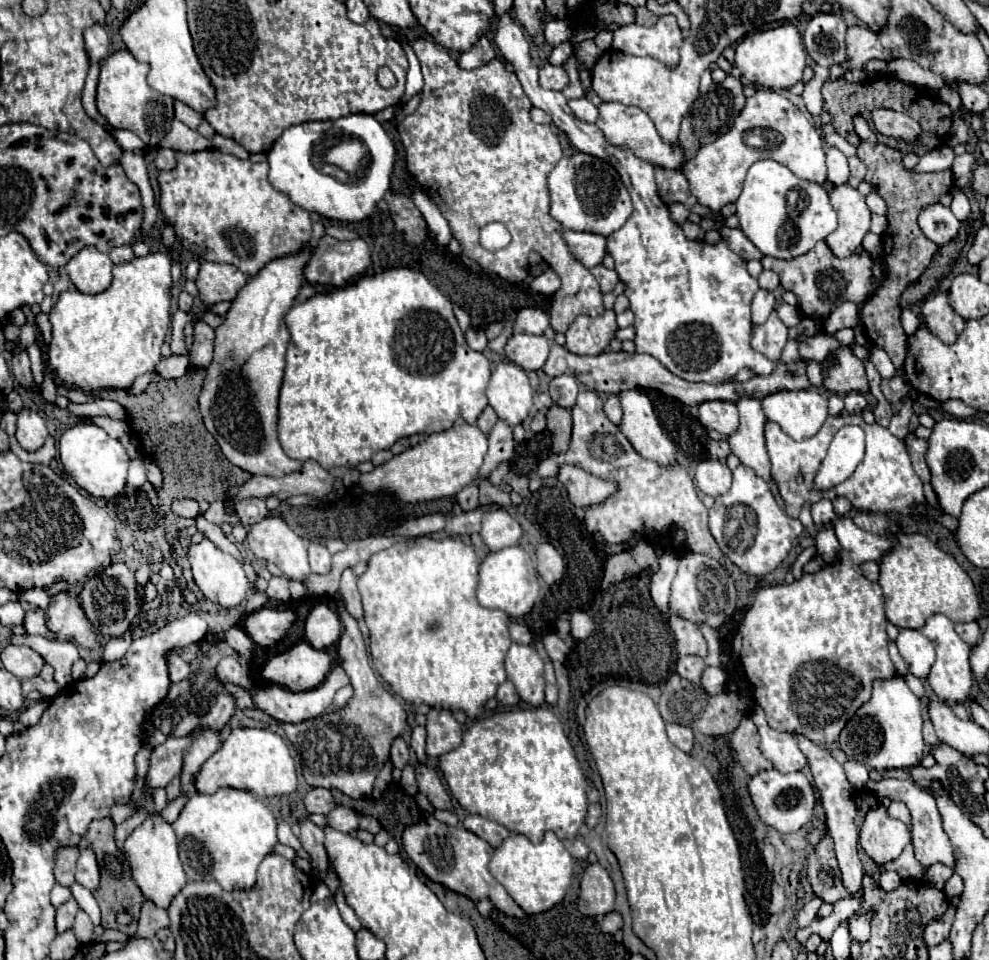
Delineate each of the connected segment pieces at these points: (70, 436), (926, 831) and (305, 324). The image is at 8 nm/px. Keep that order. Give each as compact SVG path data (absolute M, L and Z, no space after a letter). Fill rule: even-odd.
M75 424L73 428L63 432L59 440L59 452L65 472L91 496L115 498L123 492L129 458L123 450L123 444L119 440L113 440L103 428L95 424Z
M883 778L881 782L869 780L869 784L865 786L865 790L871 790L877 796L889 796L891 800L901 800L901 802L907 804L907 808L911 812L911 822L913 822L913 848L915 848L915 858L919 860L919 864L925 870L929 866L937 864L937 862L955 868L955 854L951 850L951 840L947 838L947 834L945 834L945 830L941 826L943 822L941 822L941 814L937 810L937 802L935 802L935 798L927 790L921 790L919 786L915 786L913 780L895 780L895 778Z
M391 268L375 276L359 278L355 284L337 288L329 294L315 294L313 298L299 302L291 306L291 310L285 314L285 324L291 334L289 346L287 346L287 366L279 396L279 442L289 458L295 460L317 460L325 470L337 470L337 468L355 468L357 464L371 460L371 456L379 450L391 448L397 440L413 436L413 434L437 434L443 430L449 430L457 418L463 418L467 424L475 424L483 408L487 406L485 388L491 378L491 364L481 354L467 346L463 330L457 324L453 302L445 298L437 286L433 286L421 272L411 268Z

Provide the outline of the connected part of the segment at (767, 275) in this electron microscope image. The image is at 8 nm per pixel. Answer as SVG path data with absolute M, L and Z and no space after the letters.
M763 270L763 272L759 274L757 282L759 282L759 286L761 286L761 288L771 290L771 292L773 292L775 288L779 288L779 276L777 276L775 272L771 272L771 270Z

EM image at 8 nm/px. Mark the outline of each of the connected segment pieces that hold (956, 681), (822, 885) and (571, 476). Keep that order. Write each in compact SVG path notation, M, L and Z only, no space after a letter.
M935 614L935 616L927 618L925 626L921 628L921 634L925 634L935 644L935 652L937 652L937 660L931 666L931 672L927 676L927 684L945 702L947 700L955 700L955 702L967 700L969 692L971 692L971 686L973 686L973 674L971 674L971 666L969 666L971 646L967 646L957 636L957 632L953 628L953 622L947 616L943 616L943 614Z
M827 834L821 844L815 848L815 852L807 858L807 878L813 888L813 892L829 904L835 904L843 898L847 898L847 890L841 882L841 872L835 858L835 848L831 842L831 836Z
M569 464L559 466L557 478L567 488L571 502L575 506L583 506L583 508L589 504L595 504L595 502L603 502L605 498L609 498L615 492L613 482L595 478L595 476L587 474L585 470L581 470L577 466L569 466Z

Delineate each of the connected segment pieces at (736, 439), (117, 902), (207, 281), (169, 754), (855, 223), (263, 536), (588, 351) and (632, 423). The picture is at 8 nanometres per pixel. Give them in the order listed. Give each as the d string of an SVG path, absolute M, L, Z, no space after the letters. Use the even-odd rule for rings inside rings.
M743 394L735 404L739 410L739 428L727 438L731 452L739 456L741 464L753 468L761 478L769 480L771 462L763 438L763 426L767 418L763 414L761 400Z
M101 818L101 820L93 820L89 824L89 830L85 834L85 840L87 844L93 848L93 852L97 854L97 862L99 862L99 868L101 868L101 882L99 882L99 888L93 892L99 908L101 908L101 926L103 928L119 928L127 934L135 934L135 928L137 928L137 918L139 918L139 910L145 902L141 890L137 888L135 880L131 878L131 868L129 868L129 862L125 858L125 854L115 846L115 840L113 840L113 834L115 834L115 824L111 818ZM119 910L129 910L133 914L133 924L129 926L119 926L115 922L115 914Z
M203 260L195 282L203 304L213 306L223 300L233 300L237 292L245 286L247 276L231 264L215 264Z
M189 734L183 738L173 738L169 736L163 744L155 746L149 758L149 772L145 784L151 786L151 790L165 788L171 778L181 774L183 766L183 752L189 748L191 738L197 734Z
M849 184L835 186L829 192L829 198L839 214L839 228L831 232L825 242L837 258L847 258L861 246L863 236L869 232L871 210L865 204L865 196Z
M265 516L247 532L247 544L261 562L277 564L287 576L303 582L311 572L307 562L309 542L297 536L283 518Z
M607 310L597 318L579 316L565 332L565 348L579 356L597 356L607 350L609 340L615 336L615 332L617 322L613 310Z
M641 390L619 392L623 418L619 430L627 436L633 448L657 464L671 464L675 460L675 444L663 432L651 400Z

